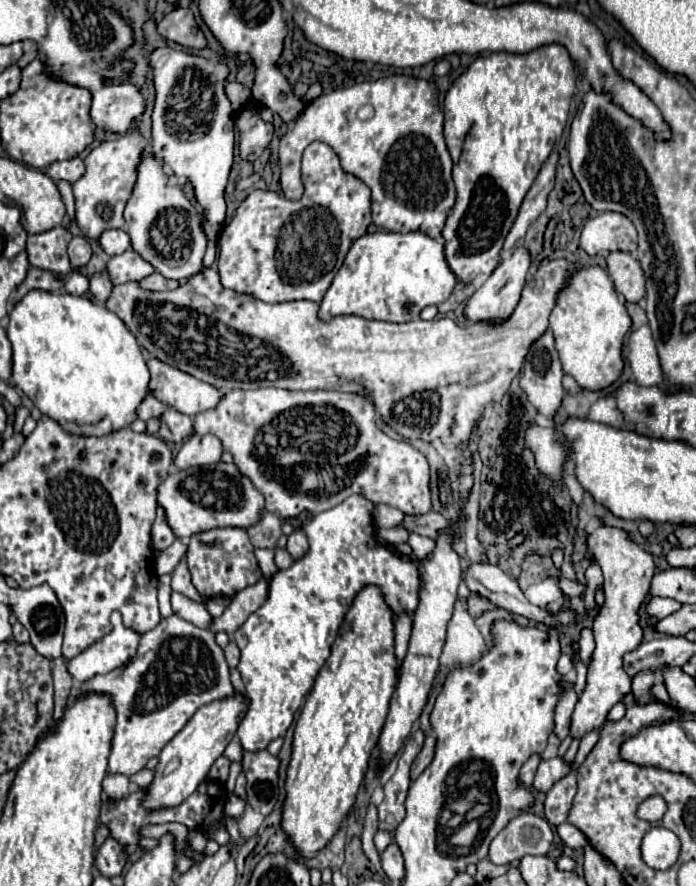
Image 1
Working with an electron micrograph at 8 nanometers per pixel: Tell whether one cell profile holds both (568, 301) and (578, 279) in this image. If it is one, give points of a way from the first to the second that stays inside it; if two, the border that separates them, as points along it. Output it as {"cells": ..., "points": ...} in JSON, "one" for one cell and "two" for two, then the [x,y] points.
{"cells":"one","points":[[570,290]]}

